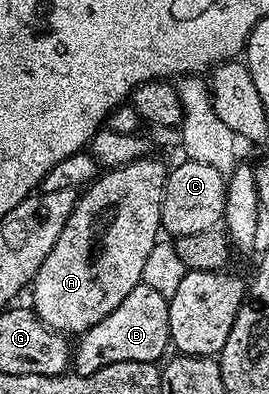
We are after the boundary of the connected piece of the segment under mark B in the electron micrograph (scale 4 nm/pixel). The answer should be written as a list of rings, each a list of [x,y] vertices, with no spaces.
[[[143,284],[132,288],[132,292],[128,292],[128,296],[124,296],[124,300],[120,300],[120,304],[116,304],[116,308],[112,308],[112,312],[108,312],[108,316],[104,316],[104,320],[100,320],[100,324],[88,328],[85,334],[77,339],[78,346],[76,342],[72,350],[73,373],[79,376],[92,376],[92,372],[100,372],[100,368],[117,362],[157,363],[158,357],[165,352],[166,346],[168,350],[171,345],[170,325],[168,324],[169,307],[170,303],[167,298],[160,295],[155,289]]]

